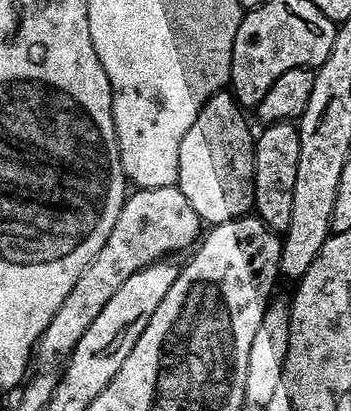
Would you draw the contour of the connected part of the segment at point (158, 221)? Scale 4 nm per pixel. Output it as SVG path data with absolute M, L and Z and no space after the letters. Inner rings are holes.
M176 184L163 188L134 189L125 199L115 220L115 228L111 228L111 236L107 236L103 248L99 248L87 268L83 268L79 280L75 280L75 288L71 288L71 292L67 292L67 300L59 304L59 312L51 316L51 322L37 341L36 357L41 357L45 362L53 362L57 354L70 354L79 336L87 332L91 320L99 316L103 304L107 304L107 300L119 292L119 284L123 284L127 276L150 266L152 262L173 256L176 250L188 251L198 241L202 230L200 216L195 208L191 208L191 204L187 204L187 196L183 196Z

